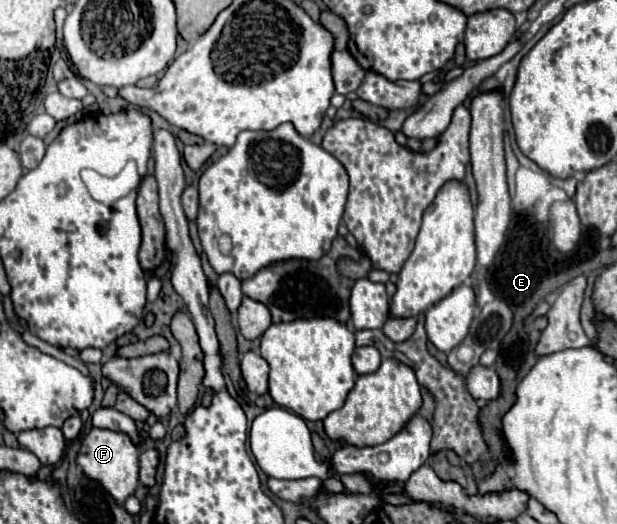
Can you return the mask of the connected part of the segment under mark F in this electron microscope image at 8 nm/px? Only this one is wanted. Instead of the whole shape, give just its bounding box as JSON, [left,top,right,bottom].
[78,427,140,505]

